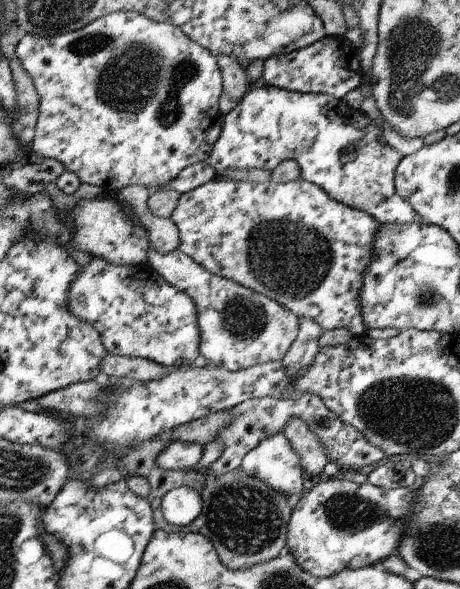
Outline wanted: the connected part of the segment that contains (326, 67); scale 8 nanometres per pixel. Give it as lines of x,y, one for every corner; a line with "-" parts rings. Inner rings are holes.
329,36
310,46
273,55
264,60
264,80
269,86
300,93
328,94
336,99
344,99
346,94
355,90
362,82
360,49
352,46
344,36

